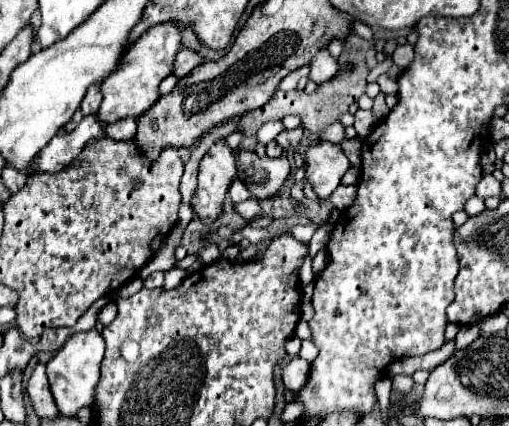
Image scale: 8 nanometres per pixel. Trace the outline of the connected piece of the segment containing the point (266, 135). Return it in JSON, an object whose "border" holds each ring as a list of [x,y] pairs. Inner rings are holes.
{"border":[[[278,119],[278,121],[268,121],[268,123],[264,123],[264,125],[260,127],[260,131],[258,131],[258,141],[264,143],[264,145],[268,145],[272,139],[276,139],[278,133],[282,133],[282,129],[284,129],[284,125],[282,125],[280,119]]]}

